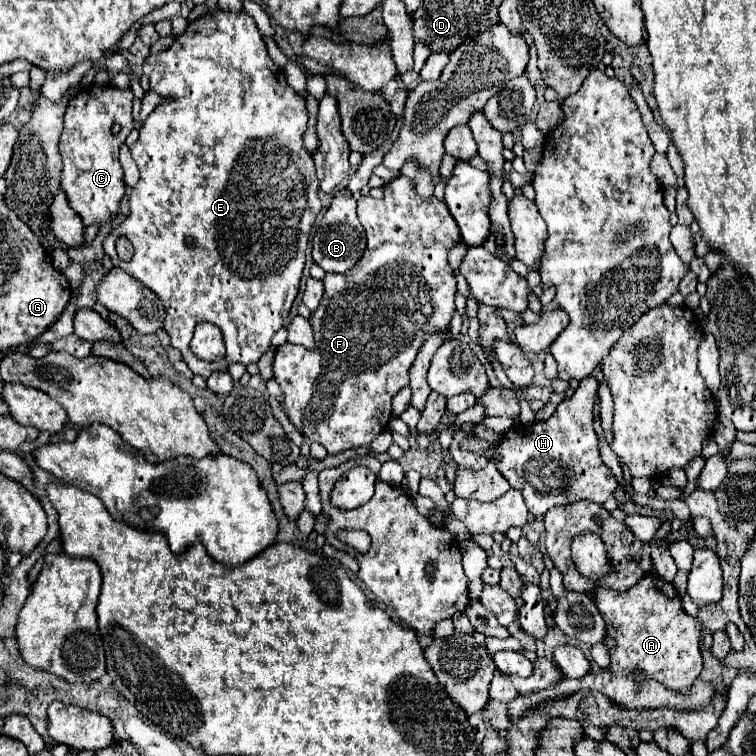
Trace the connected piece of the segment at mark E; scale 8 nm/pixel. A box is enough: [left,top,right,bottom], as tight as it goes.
[103,10,321,378]

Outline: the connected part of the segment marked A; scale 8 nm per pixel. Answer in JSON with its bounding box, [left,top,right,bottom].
[591,574,703,692]

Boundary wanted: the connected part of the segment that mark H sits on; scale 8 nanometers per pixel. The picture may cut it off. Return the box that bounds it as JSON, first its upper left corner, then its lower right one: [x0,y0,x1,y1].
[491,376,617,516]

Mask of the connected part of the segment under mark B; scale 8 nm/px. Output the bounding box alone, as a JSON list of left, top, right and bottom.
[313,190,365,274]

